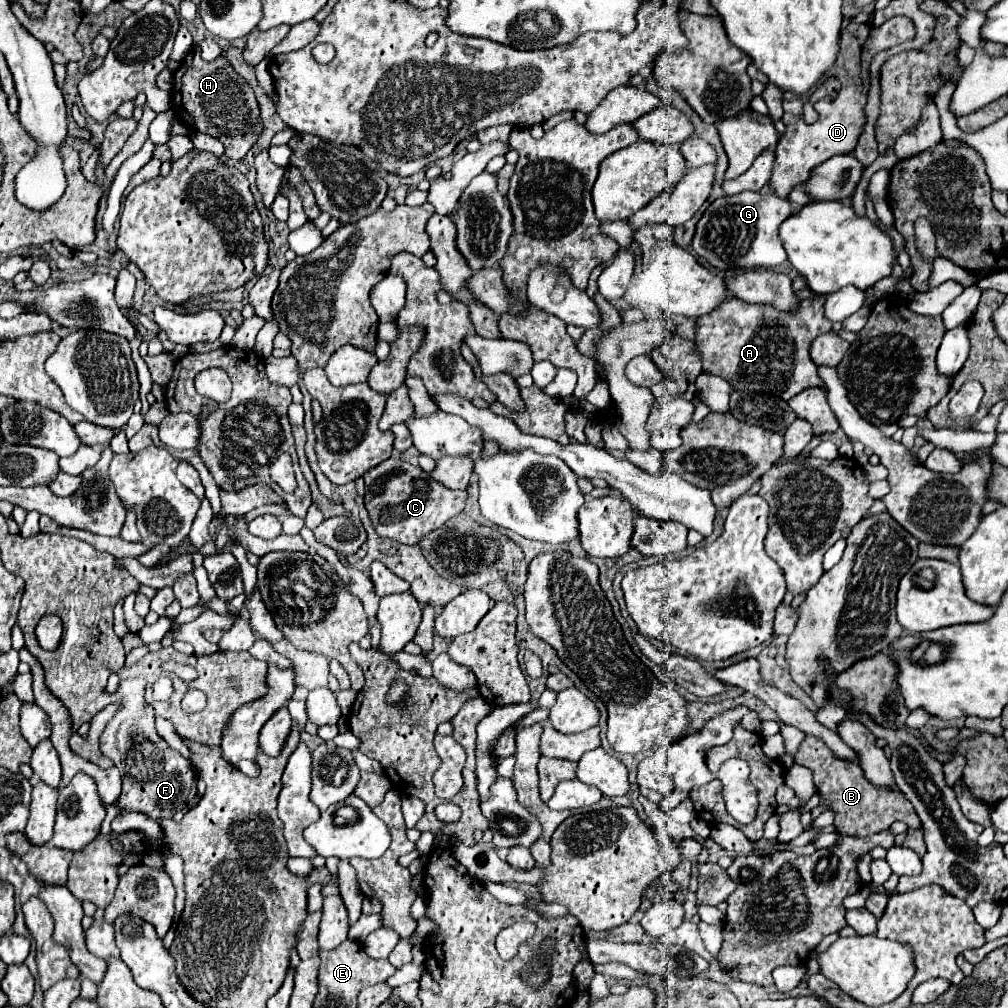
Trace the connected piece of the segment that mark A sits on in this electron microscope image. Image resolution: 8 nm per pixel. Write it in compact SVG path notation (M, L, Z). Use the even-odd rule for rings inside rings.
M728 298L718 312L698 318L696 344L702 352L704 372L724 378L734 390L762 390L790 400L810 386L822 386L822 380L816 374L816 364L810 360L810 344L816 336L830 330L832 322L824 316L822 298L802 300L796 314Z

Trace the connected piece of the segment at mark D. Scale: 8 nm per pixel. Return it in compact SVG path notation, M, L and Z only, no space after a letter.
M894 16L886 20L882 26L872 26L868 22L866 24L850 22L840 34L840 56L834 68L828 72L828 76L834 76L840 80L842 90L838 92L834 102L818 104L820 118L814 124L806 124L802 116L802 108L808 100L808 94L796 96L792 92L784 92L782 120L786 124L786 132L782 134L776 146L776 166L770 178L770 184L776 196L786 198L794 186L802 184L808 178L814 166L826 162L828 158L836 154L850 154L856 148L864 122L866 122L864 108L866 108L866 96L870 90L870 60L882 50L888 50L906 40L912 40L914 32L916 32L914 22L906 16Z

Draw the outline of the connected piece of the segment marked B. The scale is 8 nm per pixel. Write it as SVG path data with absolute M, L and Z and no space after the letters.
M806 736L806 740L802 742L802 746L794 756L794 762L808 766L814 772L814 784L822 800L828 800L830 810L836 812L834 826L840 834L852 834L864 838L888 830L894 820L900 820L910 828L920 828L918 814L914 812L910 800L906 800L906 796L902 796L900 790L882 792L882 788L874 788L874 784L870 784L866 776L862 776L862 768L858 768L858 762L846 762L834 758L820 738Z

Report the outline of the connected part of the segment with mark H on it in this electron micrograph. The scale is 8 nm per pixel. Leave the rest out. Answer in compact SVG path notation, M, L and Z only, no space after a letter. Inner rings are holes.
M194 46L186 56L186 68L182 60L182 66L174 72L172 110L192 130L216 136L224 144L224 154L236 160L246 156L262 132L260 110L252 88L236 74L224 56L216 58L214 62L202 60L198 46Z

